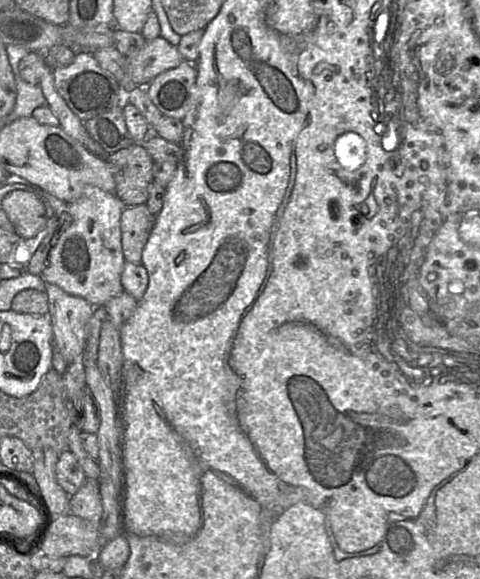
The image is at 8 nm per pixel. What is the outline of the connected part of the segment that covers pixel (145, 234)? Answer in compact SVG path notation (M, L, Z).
M146 203L126 206L121 215L121 242L125 262L142 263L142 251L154 226L155 216Z

